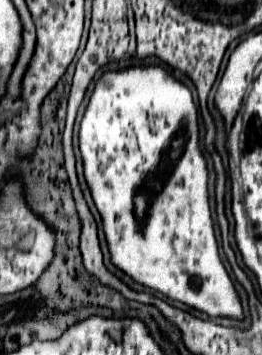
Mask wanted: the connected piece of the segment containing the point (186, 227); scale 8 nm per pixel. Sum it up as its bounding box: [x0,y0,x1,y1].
[80,65,244,321]

